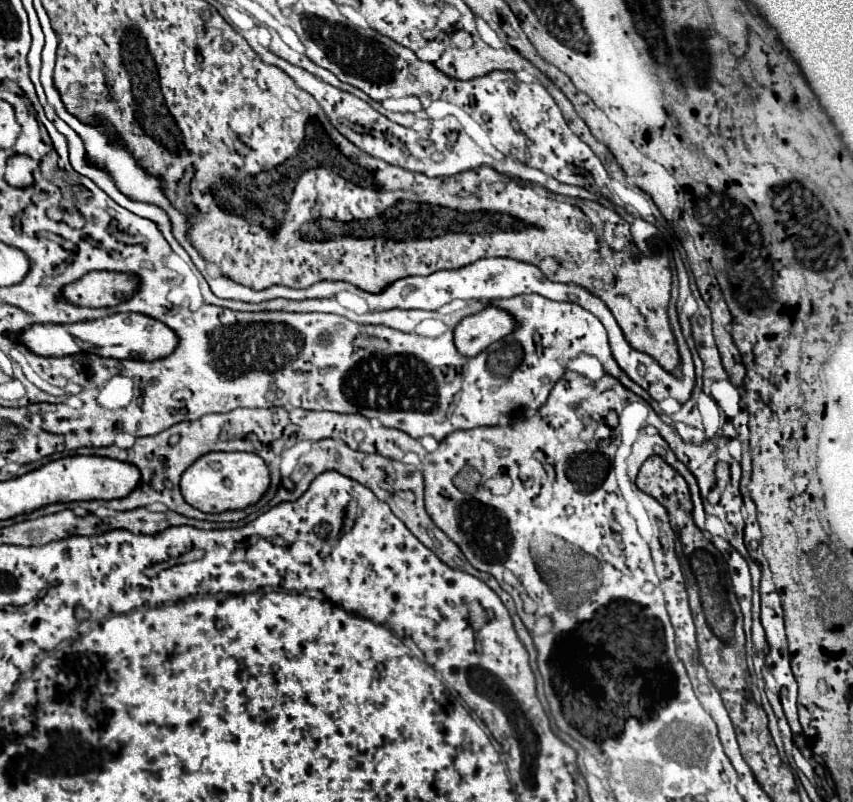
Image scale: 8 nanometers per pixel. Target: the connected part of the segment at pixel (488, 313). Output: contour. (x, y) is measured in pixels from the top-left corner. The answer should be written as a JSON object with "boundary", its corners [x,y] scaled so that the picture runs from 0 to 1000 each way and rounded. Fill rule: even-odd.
{"boundary":[[[571,380],[571,385],[545,395],[533,408],[533,433],[540,443],[557,445],[576,428],[601,415],[601,410],[606,410],[606,398],[597,388]]]}

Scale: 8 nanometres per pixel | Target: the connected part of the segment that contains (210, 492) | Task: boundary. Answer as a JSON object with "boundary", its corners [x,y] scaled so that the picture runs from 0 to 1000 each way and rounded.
{"boundary":[[[243,565],[233,570],[212,595],[212,615],[217,625],[238,640],[261,640],[287,635],[301,627],[315,610],[318,595],[313,577],[299,565]]]}

